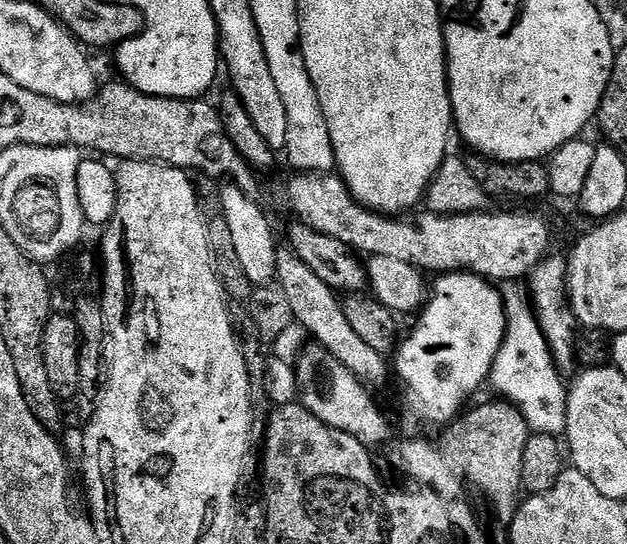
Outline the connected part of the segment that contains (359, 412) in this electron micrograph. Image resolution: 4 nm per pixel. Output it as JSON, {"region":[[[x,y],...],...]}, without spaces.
{"region":[[[316,344],[310,346],[295,358],[297,372],[297,397],[323,424],[339,432],[355,436],[364,446],[376,448],[389,438],[389,422],[383,411],[377,407],[364,382],[361,382],[339,360],[326,356],[324,348]]]}

